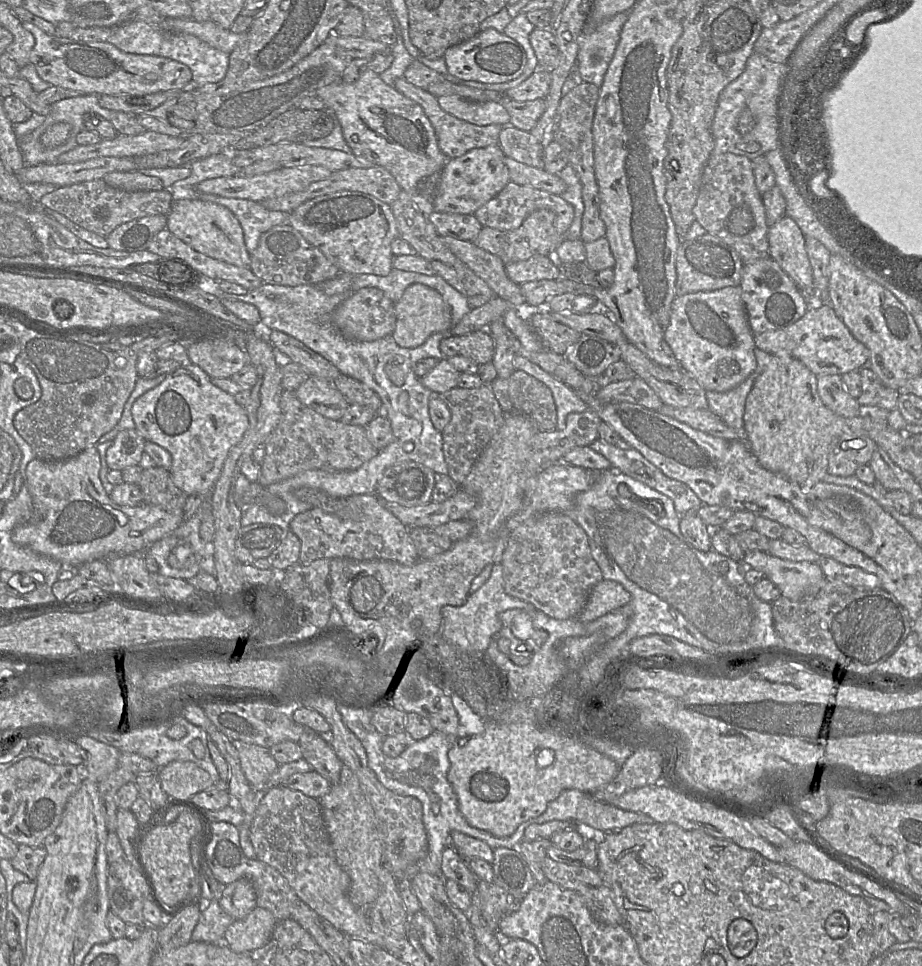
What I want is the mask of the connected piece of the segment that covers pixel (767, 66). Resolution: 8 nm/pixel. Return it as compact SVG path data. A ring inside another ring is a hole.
M754 52L750 55L742 74L729 83L719 95L712 123L712 135L715 144L712 155L731 152L745 156L752 161L765 155L768 151L778 148L776 100L786 69L786 64L772 62L762 54ZM744 108L748 108L752 112L756 123L750 133L741 135L736 129L736 124L737 117ZM752 141L759 144L759 150L756 152L748 153L737 147L738 144Z

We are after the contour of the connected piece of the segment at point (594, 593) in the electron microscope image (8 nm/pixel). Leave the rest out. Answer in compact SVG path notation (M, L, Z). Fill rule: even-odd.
M603 579L589 592L584 608L577 616L582 622L592 622L630 602L629 592L618 582Z

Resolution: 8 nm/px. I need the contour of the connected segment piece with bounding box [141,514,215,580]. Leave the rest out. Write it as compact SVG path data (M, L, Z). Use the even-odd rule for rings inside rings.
M195 514L185 520L173 532L148 546L143 553L153 557L158 566L159 574L165 577L190 579L199 572L206 572L215 577L214 543L204 541L200 537L201 517Z

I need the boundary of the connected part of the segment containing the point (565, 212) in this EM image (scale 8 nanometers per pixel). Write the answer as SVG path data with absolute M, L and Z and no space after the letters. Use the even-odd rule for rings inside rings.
M509 181L494 198L476 210L474 215L483 227L490 227L508 232L519 228L531 213L540 209L549 209L555 213L556 218L554 226L558 233L565 238L565 234L574 219L573 206L560 195L535 189L531 186L519 185L512 181Z

